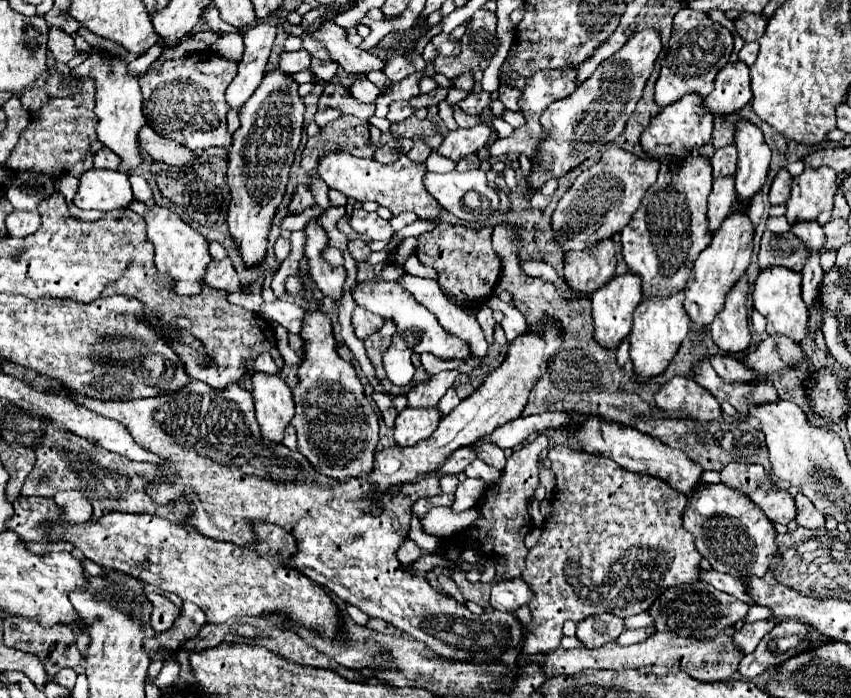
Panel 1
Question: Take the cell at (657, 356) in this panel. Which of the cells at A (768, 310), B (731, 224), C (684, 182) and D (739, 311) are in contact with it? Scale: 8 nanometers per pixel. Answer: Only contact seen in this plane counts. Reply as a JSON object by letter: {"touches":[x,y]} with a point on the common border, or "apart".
{"A":"apart","B":{"touches":[685,309]},"C":{"touches":[663,296]},"D":"apart"}

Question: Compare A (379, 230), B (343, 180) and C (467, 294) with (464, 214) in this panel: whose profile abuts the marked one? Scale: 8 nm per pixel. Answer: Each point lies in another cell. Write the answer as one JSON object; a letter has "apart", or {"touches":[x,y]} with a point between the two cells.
{"A":"apart","B":{"touches":[431,195]},"C":{"touches":[482,224]}}

